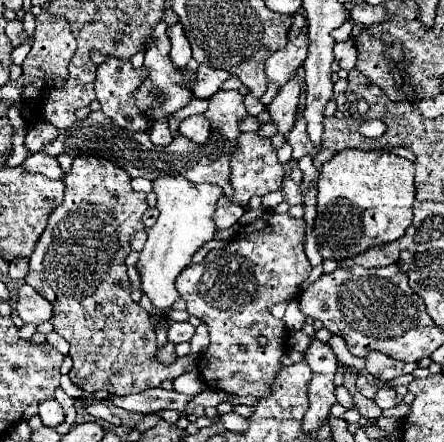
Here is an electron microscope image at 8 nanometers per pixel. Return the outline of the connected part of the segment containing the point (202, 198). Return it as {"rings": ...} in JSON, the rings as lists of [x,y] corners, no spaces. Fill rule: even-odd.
{"rings":[[[159,176],[153,180],[153,192],[157,194],[159,218],[155,226],[147,230],[147,242],[135,268],[141,278],[143,294],[151,300],[157,312],[167,314],[179,298],[175,278],[185,266],[191,264],[195,252],[203,244],[213,240],[219,232],[213,224],[213,212],[217,198],[223,194],[223,190],[213,184],[193,184],[183,176]]]}

